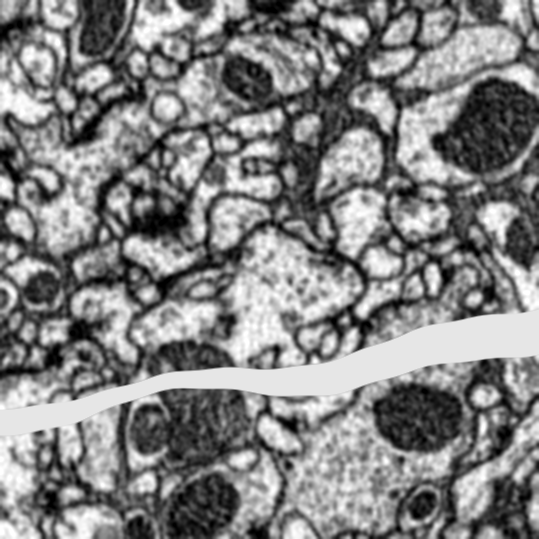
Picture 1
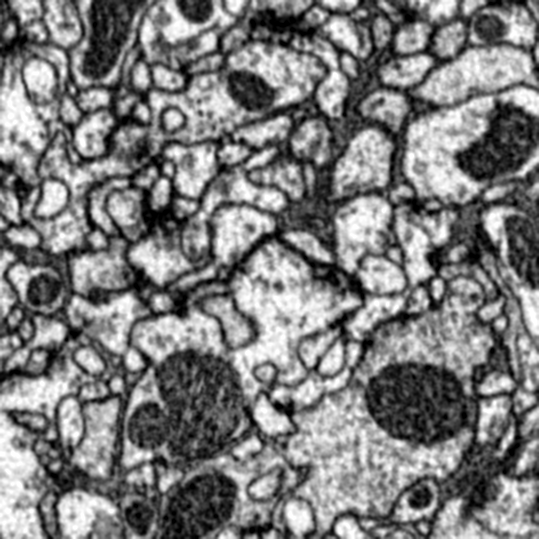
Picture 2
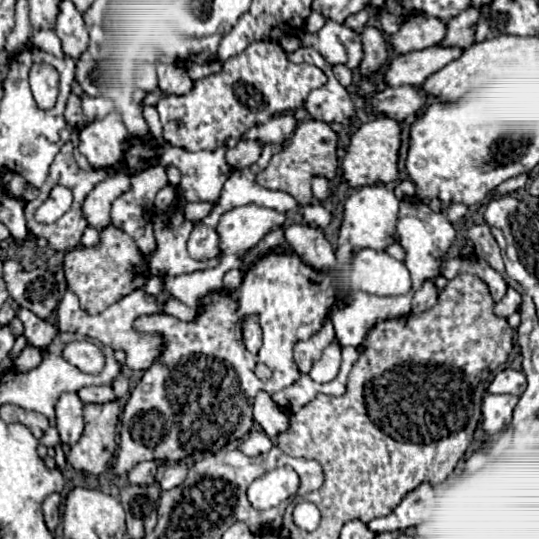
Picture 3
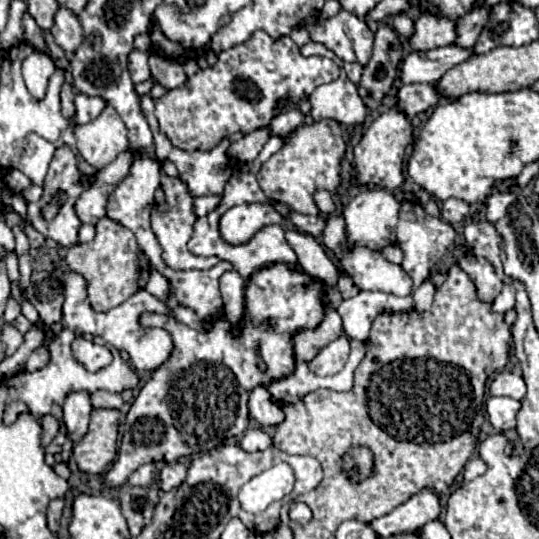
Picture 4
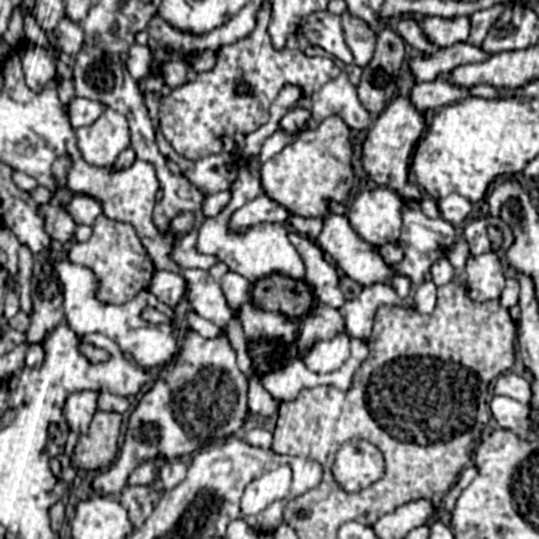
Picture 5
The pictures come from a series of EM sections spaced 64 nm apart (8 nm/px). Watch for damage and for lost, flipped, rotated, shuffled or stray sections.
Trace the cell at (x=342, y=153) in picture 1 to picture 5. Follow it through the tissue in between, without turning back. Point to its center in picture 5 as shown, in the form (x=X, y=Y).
(x=398, y=130)

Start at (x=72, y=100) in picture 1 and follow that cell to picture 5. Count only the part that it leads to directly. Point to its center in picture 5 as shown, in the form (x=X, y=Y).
(x=66, y=91)

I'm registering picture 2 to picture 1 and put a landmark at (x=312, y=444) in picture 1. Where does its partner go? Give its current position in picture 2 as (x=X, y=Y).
(x=308, y=427)

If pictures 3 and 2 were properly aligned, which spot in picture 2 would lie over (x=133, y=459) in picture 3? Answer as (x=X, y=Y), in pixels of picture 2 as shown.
(x=133, y=461)

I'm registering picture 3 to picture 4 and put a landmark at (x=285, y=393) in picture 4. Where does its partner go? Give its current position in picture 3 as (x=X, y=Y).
(x=284, y=396)

